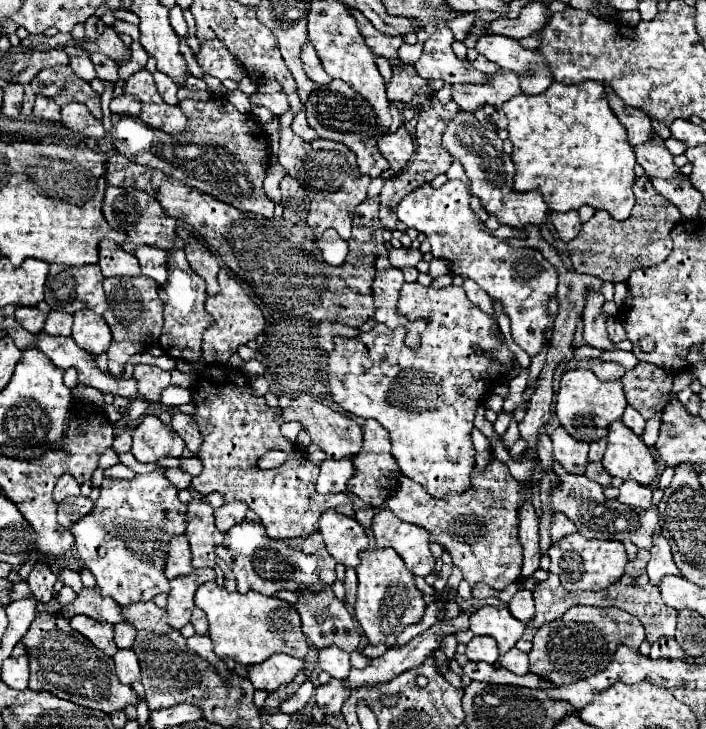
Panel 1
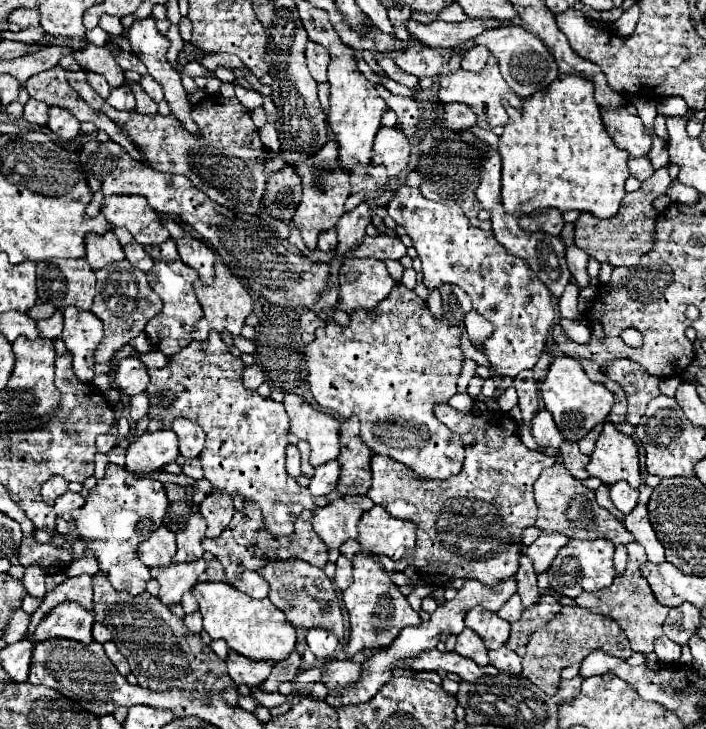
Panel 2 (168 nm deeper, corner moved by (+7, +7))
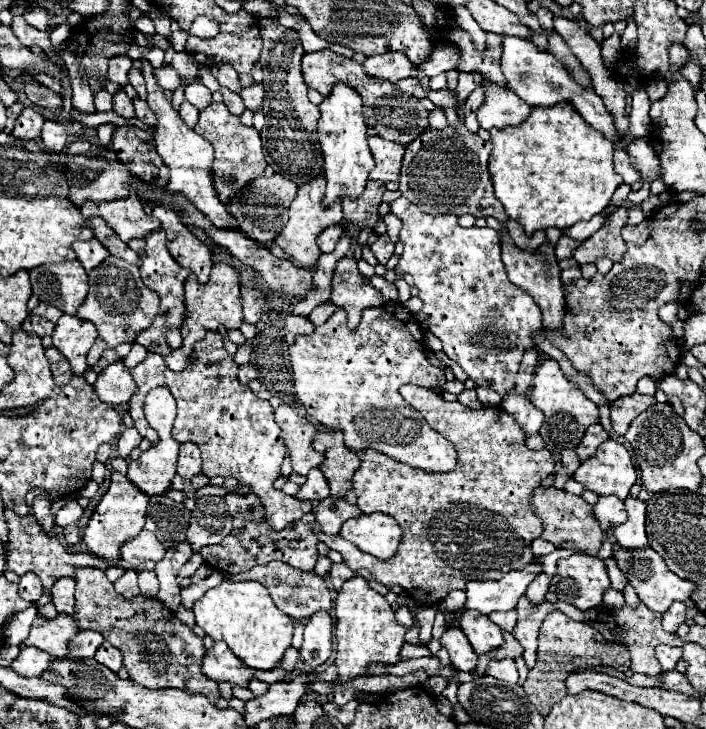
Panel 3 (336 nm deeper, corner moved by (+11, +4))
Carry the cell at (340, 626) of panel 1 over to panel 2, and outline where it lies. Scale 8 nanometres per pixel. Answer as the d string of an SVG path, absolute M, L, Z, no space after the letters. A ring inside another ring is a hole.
M291 557L287 561L271 561L267 567L257 569L257 573L269 583L269 599L271 603L281 609L287 619L295 627L303 629L313 629L313 627L323 627L333 631L339 639L343 639L343 615L339 609L339 601L333 589L331 579L323 573L323 569L307 565L305 561Z

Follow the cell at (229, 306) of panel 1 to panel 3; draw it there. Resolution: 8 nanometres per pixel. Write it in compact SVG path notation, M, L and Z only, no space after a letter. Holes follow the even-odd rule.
M217 262L213 266L213 272L207 284L199 284L197 278L191 274L185 282L185 306L187 306L187 318L181 328L185 340L189 338L191 342L197 342L201 340L201 336L205 336L207 330L217 330L219 326L225 326L227 330L237 330L243 322L239 272L227 262Z

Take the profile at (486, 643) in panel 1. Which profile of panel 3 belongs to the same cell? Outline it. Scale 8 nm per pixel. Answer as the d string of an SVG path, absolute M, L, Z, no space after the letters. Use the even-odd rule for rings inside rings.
M449 628L441 636L441 646L447 648L451 656L451 664L461 672L473 672L477 666L477 654L473 648L469 648L467 636L461 632L461 628Z

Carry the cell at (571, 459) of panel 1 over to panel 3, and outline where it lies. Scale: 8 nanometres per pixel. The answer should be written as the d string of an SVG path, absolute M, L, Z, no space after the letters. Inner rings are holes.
M513 390L513 392L507 392L507 394L503 396L501 408L517 420L517 424L521 426L521 430L523 430L523 434L525 434L527 438L533 436L533 434L537 434L537 432L541 430L543 416L541 416L541 412L529 402L527 396L519 396L519 394L515 394L515 390Z

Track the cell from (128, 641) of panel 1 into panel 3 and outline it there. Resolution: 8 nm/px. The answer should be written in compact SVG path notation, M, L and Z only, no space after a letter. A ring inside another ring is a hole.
M81 630L71 642L67 658L93 658L101 642L103 642L103 636L99 632Z

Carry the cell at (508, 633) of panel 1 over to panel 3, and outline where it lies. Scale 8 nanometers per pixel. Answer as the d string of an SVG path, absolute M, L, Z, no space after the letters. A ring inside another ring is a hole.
M465 610L461 618L461 630L469 638L477 654L485 654L503 642L503 632L485 614L477 610Z

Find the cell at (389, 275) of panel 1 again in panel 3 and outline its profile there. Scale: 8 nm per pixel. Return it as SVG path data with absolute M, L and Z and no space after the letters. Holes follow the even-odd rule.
M341 258L333 274L333 292L331 302L339 308L345 308L349 326L355 328L361 320L361 312L369 306L381 306L381 292L357 270L355 258Z

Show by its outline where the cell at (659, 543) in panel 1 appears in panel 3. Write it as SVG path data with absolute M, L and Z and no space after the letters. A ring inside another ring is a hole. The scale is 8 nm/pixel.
M627 498L625 500L625 508L627 508L627 522L619 524L615 528L615 536L617 542L623 548L647 548L647 534L645 534L645 502L641 502L639 498Z

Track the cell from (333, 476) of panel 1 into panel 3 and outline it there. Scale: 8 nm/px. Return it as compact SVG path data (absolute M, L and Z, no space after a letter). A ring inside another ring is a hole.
M313 468L307 474L307 482L301 486L301 490L295 496L299 500L309 500L309 502L319 502L323 498L329 498L329 482L325 480L319 468Z

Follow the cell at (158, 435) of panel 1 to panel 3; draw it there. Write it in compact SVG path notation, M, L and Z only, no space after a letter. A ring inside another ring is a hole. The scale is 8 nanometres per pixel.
M173 438L159 440L149 450L141 452L137 460L129 460L127 478L145 494L157 496L171 488L179 454L179 442Z

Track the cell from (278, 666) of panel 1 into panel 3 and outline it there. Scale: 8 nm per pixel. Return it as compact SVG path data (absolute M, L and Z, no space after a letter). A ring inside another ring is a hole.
M215 642L203 658L203 674L215 682L229 682L237 686L247 686L257 670L245 666L225 642Z

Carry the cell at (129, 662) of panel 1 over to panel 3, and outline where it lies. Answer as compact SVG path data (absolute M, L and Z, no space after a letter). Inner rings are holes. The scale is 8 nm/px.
M103 642L95 654L95 660L101 662L103 666L107 666L113 672L119 672L123 666L123 656L121 652L117 652L109 642Z

